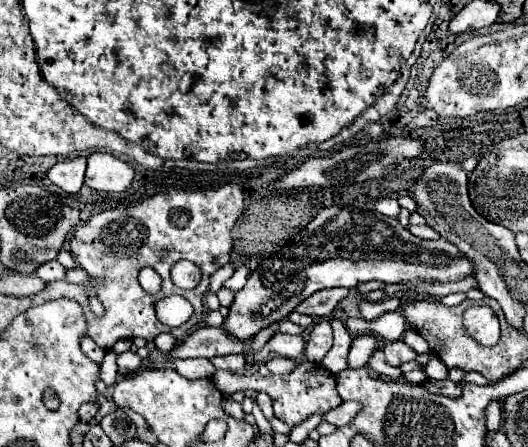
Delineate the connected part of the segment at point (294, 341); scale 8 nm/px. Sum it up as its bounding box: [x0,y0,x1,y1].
[253,333,304,363]

